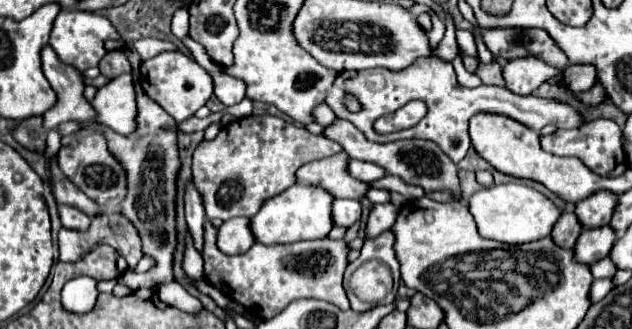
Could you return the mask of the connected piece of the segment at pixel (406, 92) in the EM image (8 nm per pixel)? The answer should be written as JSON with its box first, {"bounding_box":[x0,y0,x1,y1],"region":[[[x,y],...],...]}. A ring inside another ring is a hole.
{"bounding_box":[327,57,585,163],"region":[[[419,57],[413,65],[401,69],[401,71],[389,71],[389,69],[363,69],[363,71],[345,71],[337,75],[337,81],[333,83],[333,91],[329,91],[327,97],[327,105],[335,111],[335,115],[339,119],[347,119],[351,121],[357,129],[361,129],[365,133],[365,137],[369,141],[395,141],[395,139],[409,139],[409,137],[417,137],[417,139],[431,139],[435,141],[443,153],[447,153],[455,163],[459,163],[467,149],[471,147],[471,140],[468,133],[469,119],[475,113],[495,113],[495,115],[505,115],[511,117],[523,125],[527,125],[529,129],[537,131],[545,125],[555,125],[559,129],[577,129],[581,127],[585,121],[581,117],[581,113],[563,101],[557,99],[541,99],[535,95],[515,95],[509,93],[505,87],[495,87],[495,85],[481,85],[475,89],[467,89],[461,87],[459,81],[455,79],[455,69],[449,61],[443,61],[439,57]],[[347,97],[353,97],[359,105],[361,111],[349,111],[347,109]],[[411,99],[421,99],[427,103],[427,115],[423,117],[421,123],[417,123],[411,129],[405,131],[397,131],[397,133],[387,133],[381,135],[373,129],[373,123],[387,113],[393,113],[395,109],[403,107],[407,101]]]}

